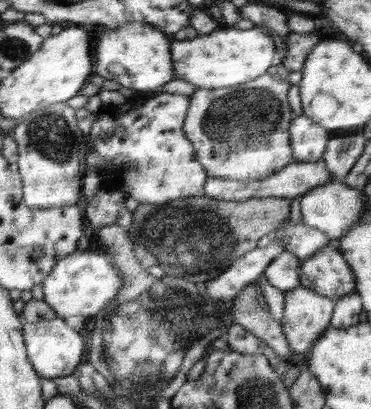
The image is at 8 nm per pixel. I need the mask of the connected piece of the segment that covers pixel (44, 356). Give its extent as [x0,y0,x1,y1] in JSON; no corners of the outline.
[24,317,84,379]

